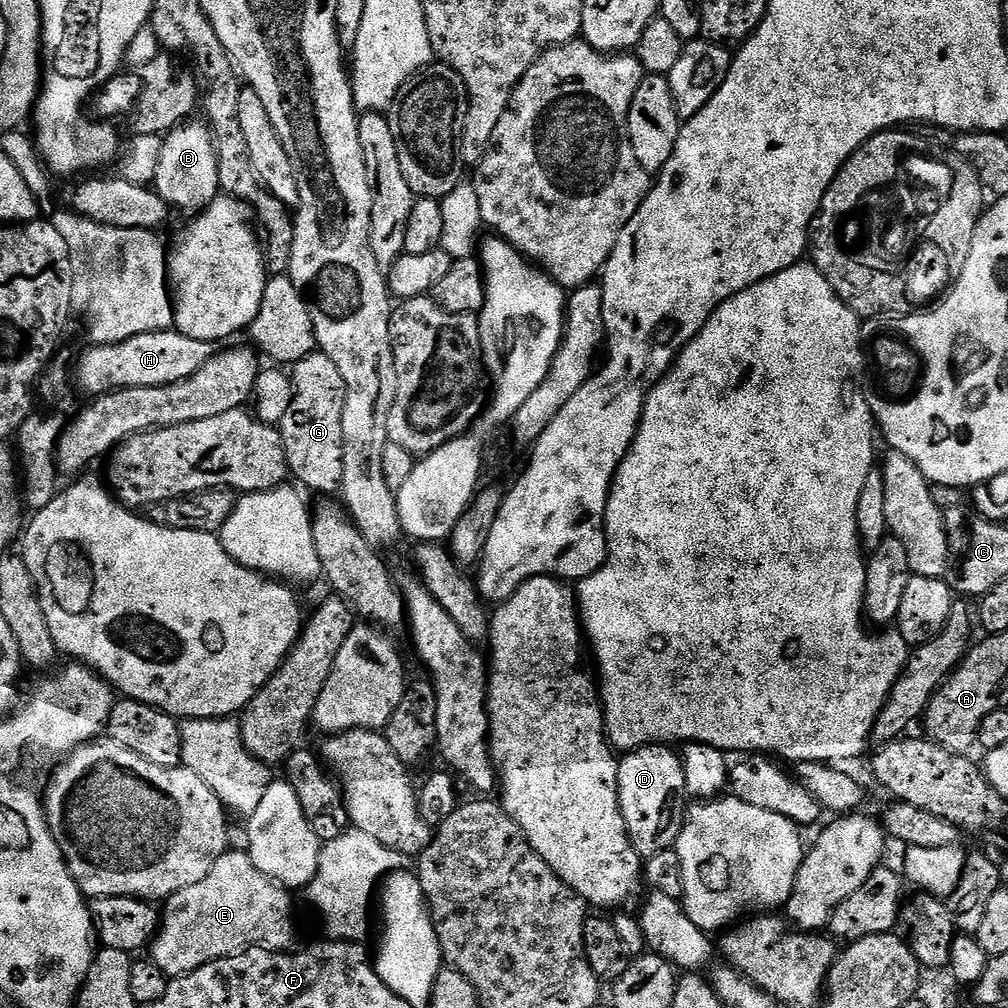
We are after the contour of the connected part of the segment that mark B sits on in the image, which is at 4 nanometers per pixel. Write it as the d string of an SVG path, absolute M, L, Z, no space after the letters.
M192 123L173 127L172 131L163 137L164 145L158 160L154 191L173 209L185 208L186 211L195 213L207 208L208 203L216 199L220 192L220 158L216 155L213 133L203 123Z

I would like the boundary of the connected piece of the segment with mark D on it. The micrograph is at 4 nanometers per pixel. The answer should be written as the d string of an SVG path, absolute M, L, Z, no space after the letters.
M663 744L641 746L618 760L618 802L626 822L632 849L641 858L669 851L675 845L682 823L680 799L685 799L684 764L671 747Z

